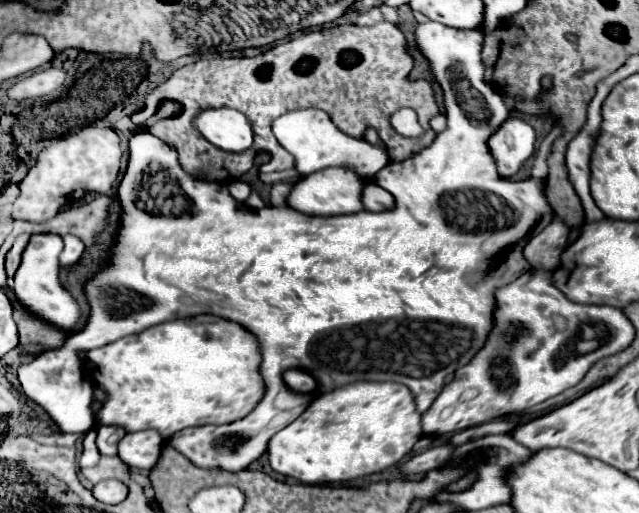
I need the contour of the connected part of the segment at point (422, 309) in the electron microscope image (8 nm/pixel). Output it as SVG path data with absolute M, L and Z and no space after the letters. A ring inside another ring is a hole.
M427 21L417 25L415 37L419 49L431 63L435 79L443 87L447 131L439 133L429 147L413 157L401 163L389 163L385 149L344 134L321 109L289 111L273 121L273 135L293 155L301 175L344 166L363 179L371 179L383 167L376 174L375 183L395 197L395 209L391 211L359 211L339 217L305 217L303 213L287 209L287 205L247 211L229 195L225 185L201 183L183 173L177 153L159 137L145 131L133 133L129 139L129 167L119 185L123 205L121 231L111 251L109 267L85 285L89 291L91 317L61 349L41 353L33 361L19 365L17 379L23 395L35 401L63 433L83 435L95 427L89 385L85 385L87 369L83 353L169 319L215 313L255 333L263 345L263 377L269 385L269 393L265 393L265 401L261 401L249 417L233 425L201 425L183 429L169 439L169 443L197 467L221 467L227 471L247 469L249 463L267 451L269 439L309 407L311 395L293 393L283 383L283 371L287 369L297 367L311 373L321 393L357 381L403 383L411 389L417 411L423 413L429 409L443 389L445 377L467 365L489 339L493 313L497 309L495 291L531 269L523 257L529 235L521 237L521 223L531 229L545 213L553 211L545 193L547 179L501 179L493 156L487 153L487 139L509 117L509 109L501 95L485 81L487 65L481 55L485 33L481 29L459 31Z

